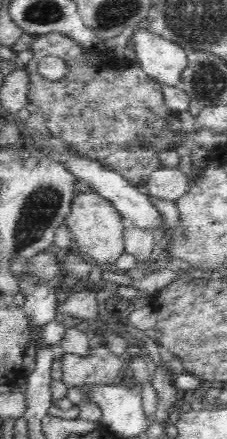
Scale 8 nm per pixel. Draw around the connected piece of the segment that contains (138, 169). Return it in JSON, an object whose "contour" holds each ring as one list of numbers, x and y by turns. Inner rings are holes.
{"contour":[[59,32,36,34,30,44,33,57,27,63,25,70,28,73,28,101,38,105,42,116,46,118,48,127,53,135,65,145,65,151,80,156,100,166,120,172,134,186,147,185,148,180,156,169,162,167,160,153,181,148,182,141,188,140,185,132,172,131,168,119,174,115,179,119,179,113,172,111,166,105,160,82,152,79,140,65,137,58,132,61,127,58,119,59,112,53,107,53,101,43,96,46,80,44,75,39],[55,55,64,60,68,73,56,81,44,78,37,70,38,62,42,57]]}

